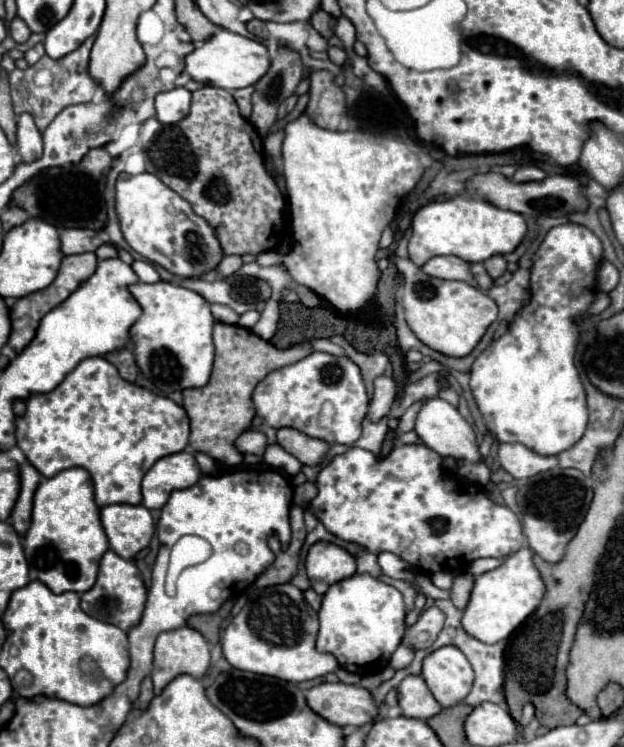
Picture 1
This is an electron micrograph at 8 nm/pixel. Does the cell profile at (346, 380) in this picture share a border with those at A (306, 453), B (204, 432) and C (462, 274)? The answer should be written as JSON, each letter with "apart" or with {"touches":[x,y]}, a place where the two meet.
{"A":{"touches":[307,434]},"B":{"touches":[269,373]},"C":"apart"}

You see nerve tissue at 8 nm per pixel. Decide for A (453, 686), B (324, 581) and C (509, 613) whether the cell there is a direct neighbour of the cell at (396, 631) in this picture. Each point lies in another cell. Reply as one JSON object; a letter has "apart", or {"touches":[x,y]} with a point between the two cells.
{"A":"apart","B":{"touches":[339,581]},"C":"apart"}

